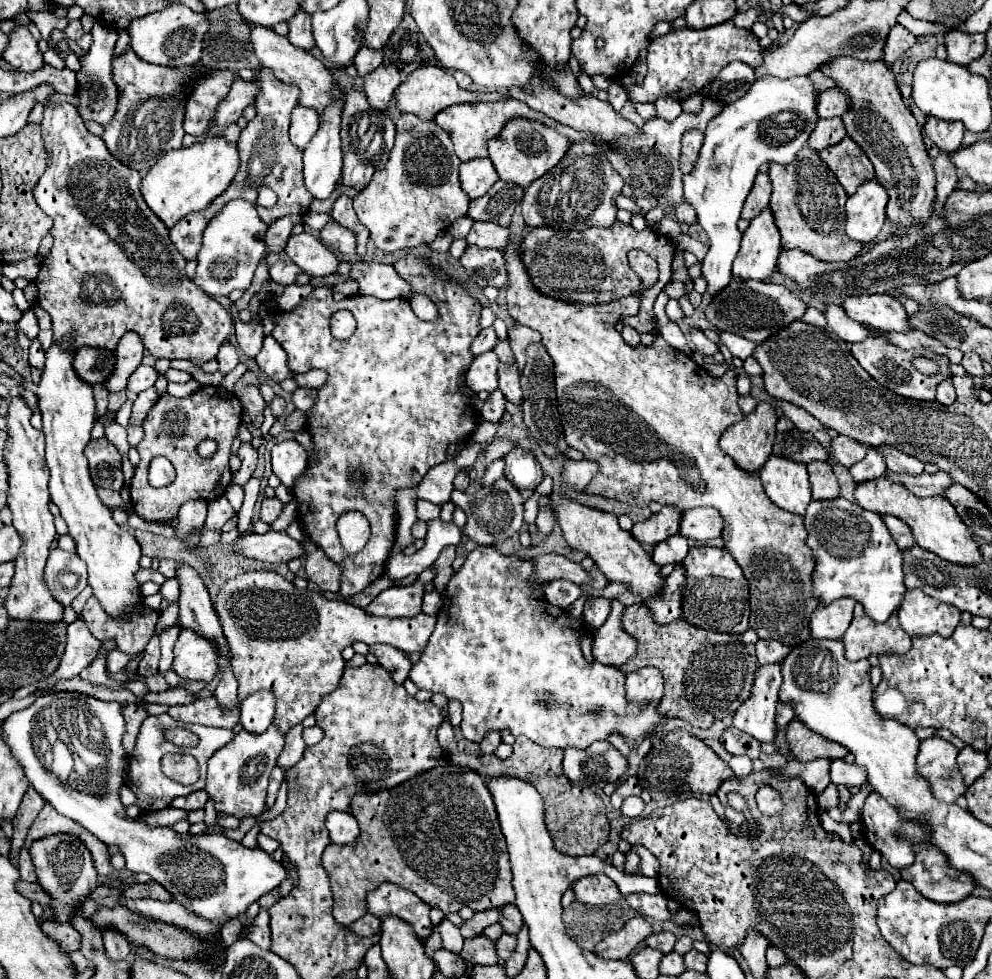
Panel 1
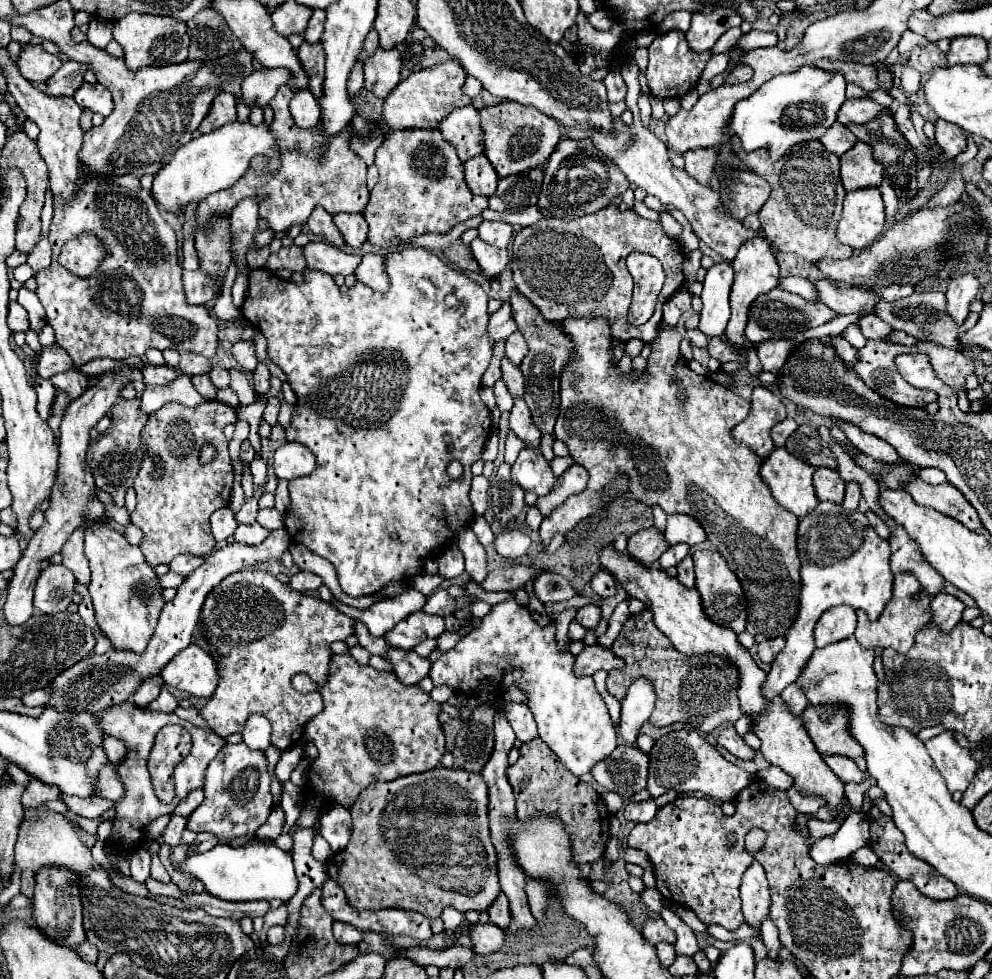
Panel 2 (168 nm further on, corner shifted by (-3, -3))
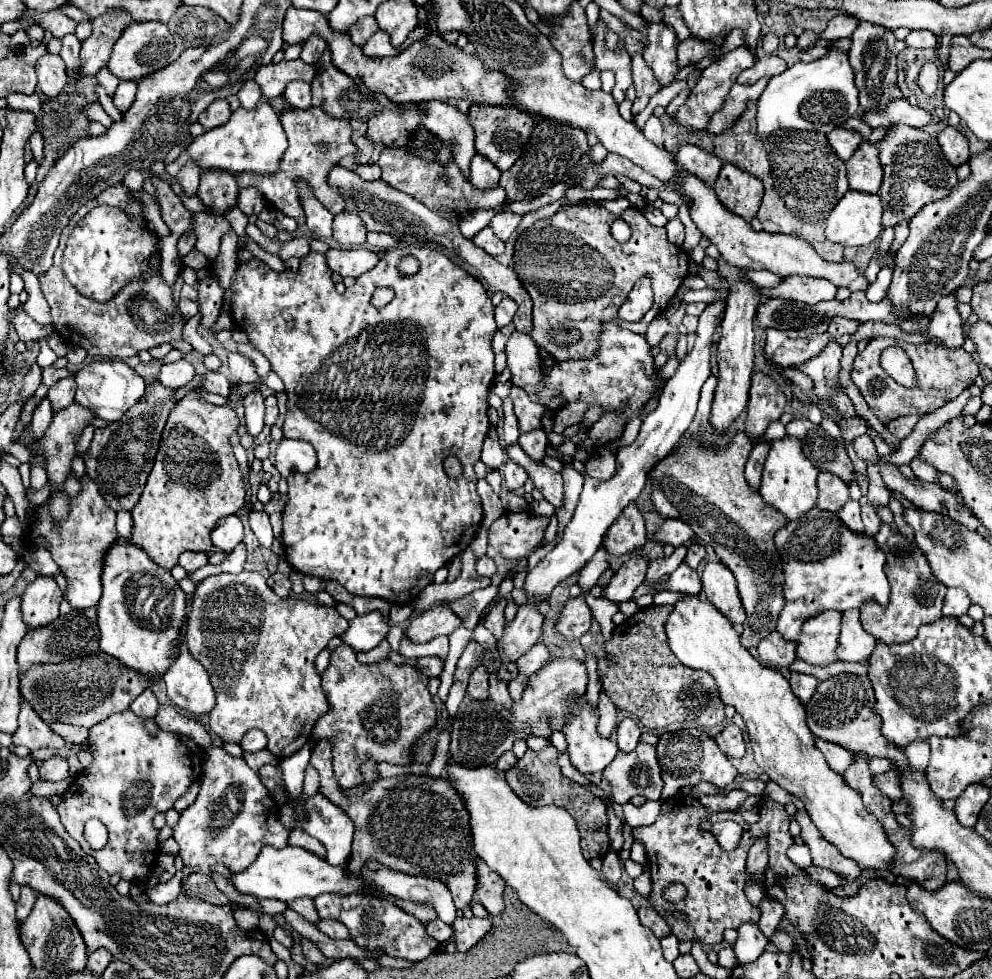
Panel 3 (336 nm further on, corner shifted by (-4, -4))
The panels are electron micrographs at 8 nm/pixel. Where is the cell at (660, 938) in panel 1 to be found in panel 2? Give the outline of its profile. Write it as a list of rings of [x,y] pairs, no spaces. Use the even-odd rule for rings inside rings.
[[[662,918],[658,920],[648,920],[642,928],[642,936],[646,942],[650,944],[658,944],[658,942],[668,942],[668,944],[674,944],[676,942],[676,936],[674,932],[666,926],[666,922]]]

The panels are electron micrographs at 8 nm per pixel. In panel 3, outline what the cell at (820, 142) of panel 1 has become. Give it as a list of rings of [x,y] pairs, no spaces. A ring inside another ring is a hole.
[[[845,127],[833,129],[831,133],[827,133],[827,139],[829,139],[831,147],[835,149],[835,153],[837,153],[843,161],[847,161],[847,159],[857,151],[857,147],[859,147],[861,141],[863,141],[861,133],[851,131],[851,129],[845,129]]]

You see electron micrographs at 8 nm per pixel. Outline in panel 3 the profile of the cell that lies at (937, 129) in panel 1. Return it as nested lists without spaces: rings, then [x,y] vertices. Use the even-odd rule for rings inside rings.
[[[945,127],[943,133],[937,137],[941,151],[945,153],[947,161],[953,167],[963,165],[969,159],[969,145],[967,145],[967,137],[957,131],[955,127]]]

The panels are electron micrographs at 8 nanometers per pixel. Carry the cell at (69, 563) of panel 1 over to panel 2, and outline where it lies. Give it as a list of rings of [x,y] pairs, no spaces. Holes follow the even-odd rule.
[[[50,564],[38,578],[34,608],[42,614],[64,612],[76,594],[76,576],[62,564]]]

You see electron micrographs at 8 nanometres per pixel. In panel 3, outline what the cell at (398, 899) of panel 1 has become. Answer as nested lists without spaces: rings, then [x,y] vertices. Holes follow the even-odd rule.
[[[363,893],[359,895],[319,895],[315,897],[315,911],[321,919],[335,919],[341,921],[349,933],[351,939],[367,951],[381,951],[389,957],[401,957],[407,961],[423,961],[431,953],[439,949],[439,943],[425,933],[425,925],[415,919],[411,913],[405,913],[401,907],[397,907],[391,901],[381,901],[379,897],[367,897]]]

